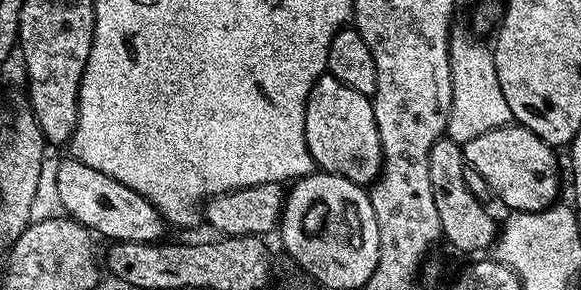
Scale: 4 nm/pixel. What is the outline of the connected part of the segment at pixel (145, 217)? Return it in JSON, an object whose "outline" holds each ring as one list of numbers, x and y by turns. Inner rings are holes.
{"outline":[[68,159,57,169,57,197,66,214,84,225,94,234,106,237,106,242,122,241,123,243,154,244,162,240,167,230,167,222,153,204,139,191,131,187,123,187,115,179,103,175,103,171,95,171,95,167,87,167,87,163,76,159]]}

